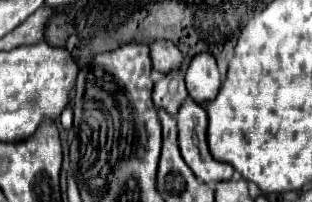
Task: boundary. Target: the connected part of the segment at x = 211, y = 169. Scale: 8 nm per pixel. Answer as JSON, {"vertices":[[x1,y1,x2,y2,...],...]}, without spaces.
{"vertices":[[190,97,178,111,178,145,184,161,194,171,194,175,204,183,228,181,234,173,232,165,220,163,212,157,206,141,208,113,204,105,198,105]]}

